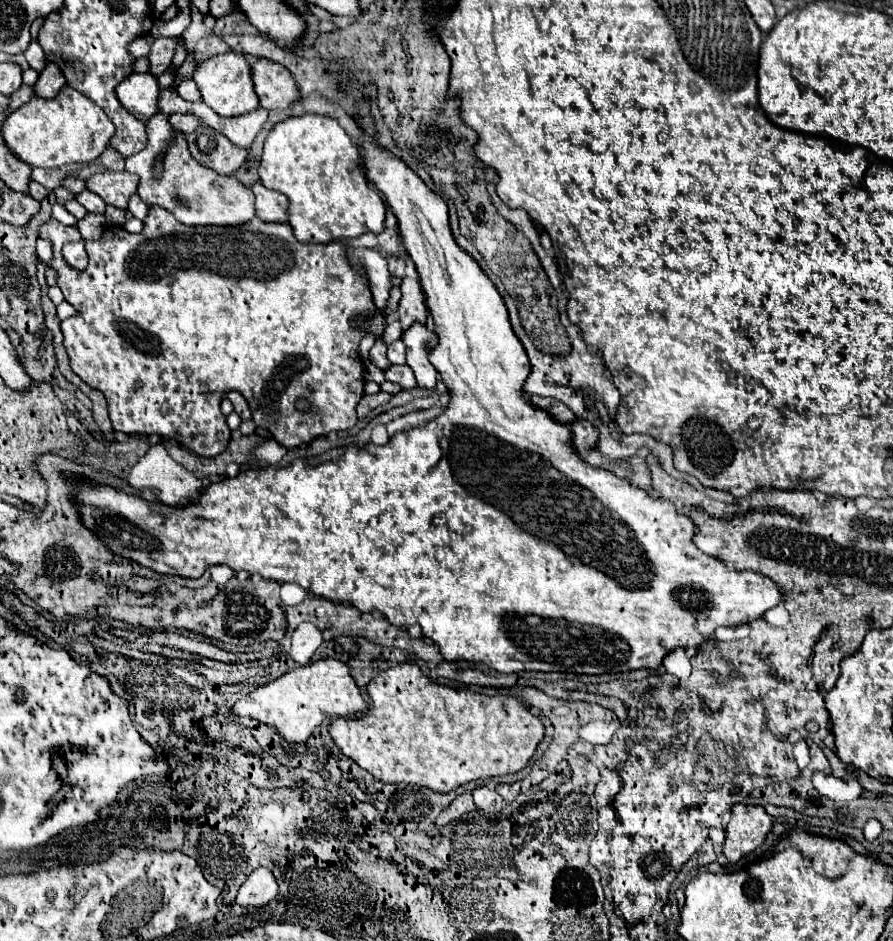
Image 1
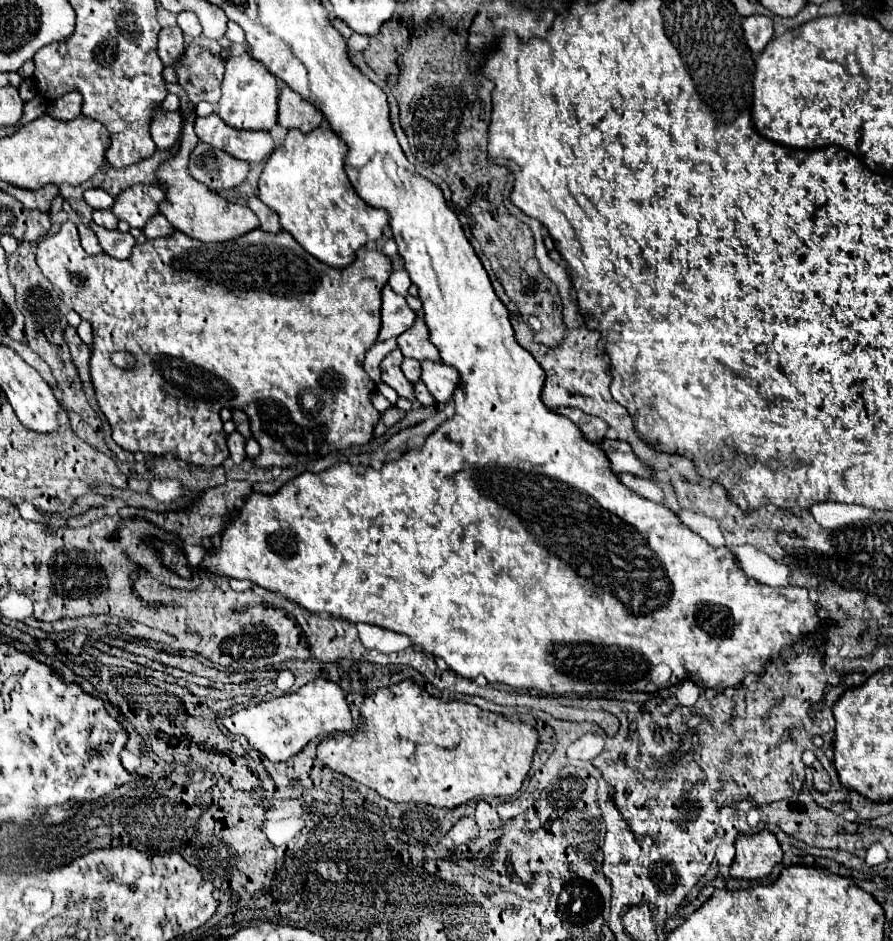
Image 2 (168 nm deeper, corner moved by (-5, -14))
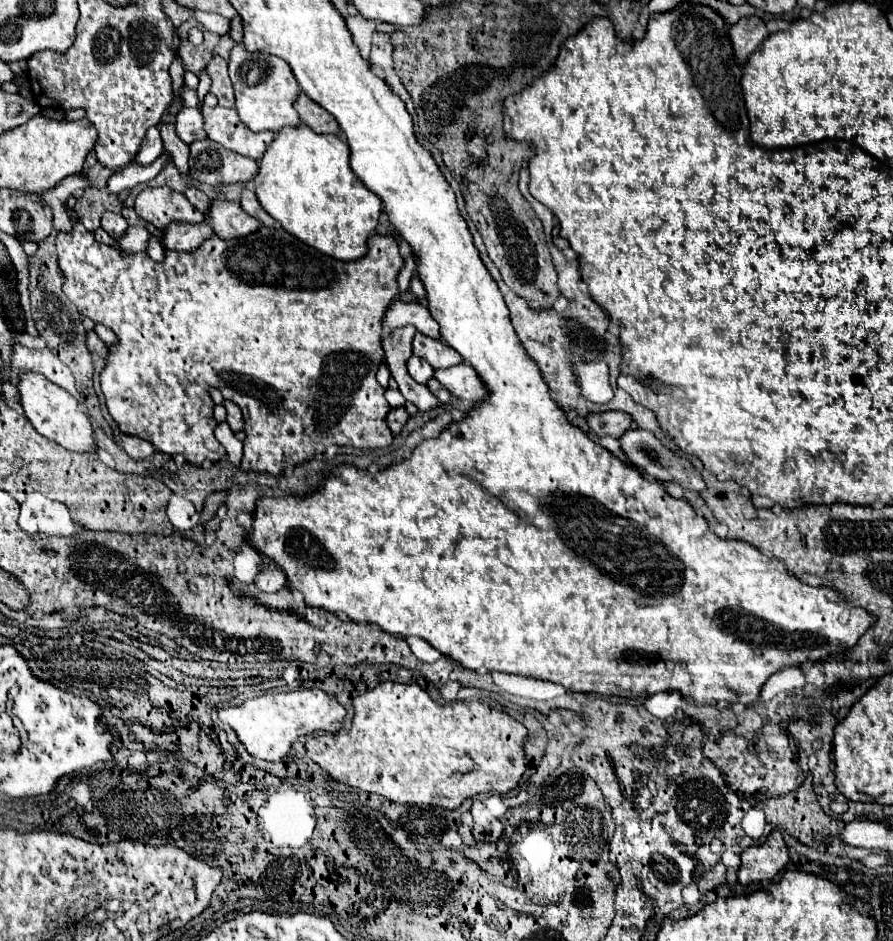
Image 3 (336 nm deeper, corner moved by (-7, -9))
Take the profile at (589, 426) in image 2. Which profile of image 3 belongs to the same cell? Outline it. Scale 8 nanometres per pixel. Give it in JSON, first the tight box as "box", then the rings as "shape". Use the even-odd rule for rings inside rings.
{"box":[587,411,631,439],"shape":[[[609,411],[609,413],[587,413],[587,423],[589,423],[591,431],[597,437],[611,435],[615,439],[619,439],[631,427],[629,415],[627,413],[617,413],[617,411]]]}

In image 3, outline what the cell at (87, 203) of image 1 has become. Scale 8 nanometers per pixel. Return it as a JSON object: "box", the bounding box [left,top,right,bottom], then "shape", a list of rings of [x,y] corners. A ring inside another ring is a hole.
{"box":[101,211,129,237],"shape":[[[107,211],[103,213],[101,217],[101,227],[111,235],[111,237],[119,237],[125,233],[125,229],[129,227],[127,221],[123,219],[121,213],[113,213],[113,211]]]}

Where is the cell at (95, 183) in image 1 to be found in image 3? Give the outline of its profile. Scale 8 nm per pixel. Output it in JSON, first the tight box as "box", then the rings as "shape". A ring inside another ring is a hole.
{"box":[133,187,205,229],"shape":[[[145,187],[135,197],[133,209],[157,229],[165,229],[171,221],[201,223],[205,219],[203,213],[183,197],[183,193],[169,187]]]}

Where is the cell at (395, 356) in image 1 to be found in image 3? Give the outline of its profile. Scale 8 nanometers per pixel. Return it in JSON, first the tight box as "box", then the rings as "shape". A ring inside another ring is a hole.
{"box":[407,355,433,383],"shape":[[[413,355],[407,361],[407,371],[419,383],[427,383],[433,377],[433,367],[423,357],[417,357],[417,355]]]}

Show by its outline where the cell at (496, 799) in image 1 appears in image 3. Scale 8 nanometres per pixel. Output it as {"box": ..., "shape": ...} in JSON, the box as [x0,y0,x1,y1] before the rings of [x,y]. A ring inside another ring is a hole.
{"box":[471,801,503,843],"shape":[[[473,801],[471,815],[473,815],[473,835],[477,841],[493,843],[499,839],[503,825],[489,813],[489,809],[481,801]]]}

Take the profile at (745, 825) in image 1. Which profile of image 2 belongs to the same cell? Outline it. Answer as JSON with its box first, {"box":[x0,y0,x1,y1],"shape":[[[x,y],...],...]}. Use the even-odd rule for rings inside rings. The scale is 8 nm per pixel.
{"box":[731,830,783,880],"shape":[[[767,830],[753,836],[739,834],[735,840],[735,848],[737,856],[731,864],[731,878],[737,880],[765,878],[783,860],[783,850],[775,834]]]}

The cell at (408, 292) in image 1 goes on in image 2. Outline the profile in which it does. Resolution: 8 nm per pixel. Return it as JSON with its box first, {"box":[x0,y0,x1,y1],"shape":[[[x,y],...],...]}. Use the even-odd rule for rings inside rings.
{"box":[397,316,441,362],"shape":[[[421,316],[411,326],[411,330],[407,330],[405,334],[401,334],[397,338],[397,344],[399,344],[399,348],[403,350],[403,354],[407,358],[415,358],[415,360],[437,360],[437,362],[441,362],[439,350],[435,350],[435,346],[431,344],[429,334],[427,334],[427,326],[425,326],[425,322],[423,322]]]}

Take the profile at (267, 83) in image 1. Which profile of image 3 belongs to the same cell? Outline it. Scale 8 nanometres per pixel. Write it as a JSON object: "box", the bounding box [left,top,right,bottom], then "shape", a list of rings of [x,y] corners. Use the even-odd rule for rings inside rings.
{"box":[293,93,339,133],"shape":[[[299,93],[293,107],[299,113],[301,123],[311,127],[315,133],[337,133],[339,131],[335,117],[329,115],[325,109],[321,109],[321,105],[311,101],[305,93]]]}

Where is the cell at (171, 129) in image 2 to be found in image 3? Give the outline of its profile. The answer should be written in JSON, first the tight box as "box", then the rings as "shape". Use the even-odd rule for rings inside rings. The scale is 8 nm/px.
{"box":[175,109,205,143],"shape":[[[179,109],[175,115],[175,131],[181,137],[183,143],[193,143],[199,139],[205,139],[205,129],[201,121],[201,111],[199,109]]]}

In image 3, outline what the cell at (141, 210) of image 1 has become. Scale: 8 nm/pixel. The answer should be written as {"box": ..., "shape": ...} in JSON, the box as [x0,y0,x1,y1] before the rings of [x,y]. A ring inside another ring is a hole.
{"box":[161,221,213,251],"shape":[[[173,221],[161,233],[163,233],[165,249],[173,249],[173,251],[197,249],[197,245],[201,245],[201,241],[205,241],[213,235],[209,225],[203,225],[203,223],[193,225],[193,223],[181,223],[181,221]]]}

